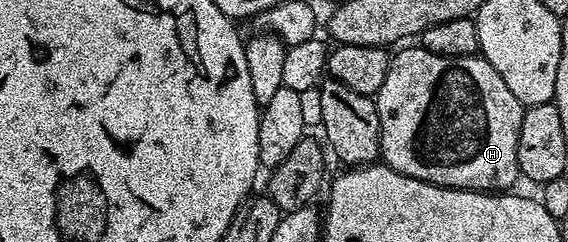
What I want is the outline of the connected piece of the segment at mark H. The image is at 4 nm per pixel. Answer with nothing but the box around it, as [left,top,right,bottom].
[376,45,522,193]

